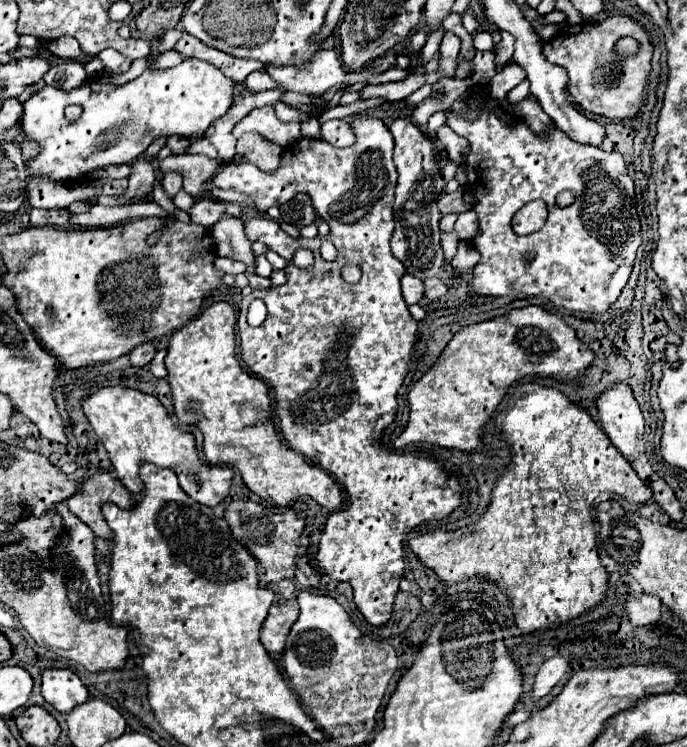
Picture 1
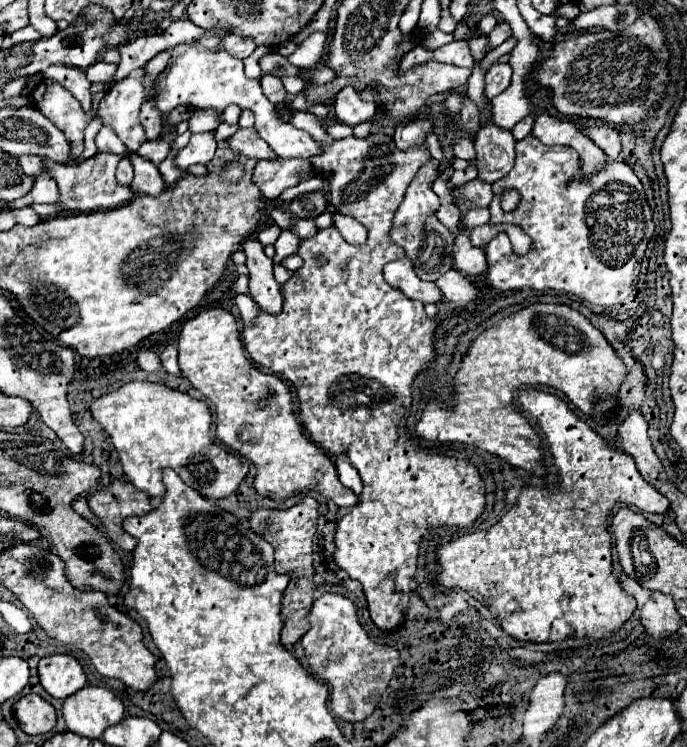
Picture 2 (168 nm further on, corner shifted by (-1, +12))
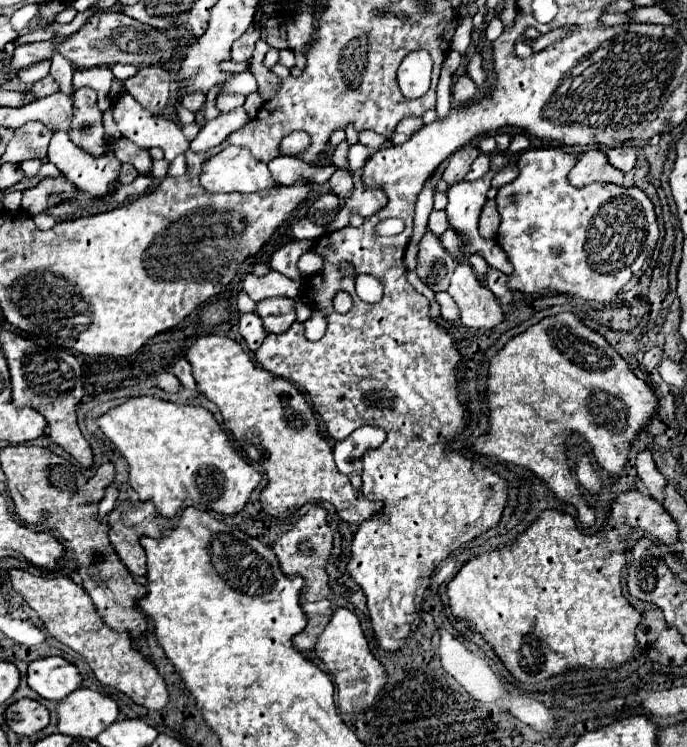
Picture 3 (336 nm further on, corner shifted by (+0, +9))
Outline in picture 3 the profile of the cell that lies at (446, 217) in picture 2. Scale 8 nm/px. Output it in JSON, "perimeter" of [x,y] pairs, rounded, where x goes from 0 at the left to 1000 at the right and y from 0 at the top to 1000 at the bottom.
{"perimeter":[[[627,282],[627,290],[624,290],[624,309],[633,312],[633,315],[642,315],[654,307],[654,293],[648,288],[648,282]]]}

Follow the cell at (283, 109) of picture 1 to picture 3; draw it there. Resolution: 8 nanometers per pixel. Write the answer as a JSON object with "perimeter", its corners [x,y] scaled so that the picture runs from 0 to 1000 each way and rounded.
{"perimeter":[[[377,52],[377,58],[371,60],[371,71],[368,79],[362,79],[362,95],[374,103],[377,111],[377,124],[383,127],[383,133],[394,133],[403,124],[406,116],[406,103],[400,98],[394,98],[389,90],[383,90],[383,76],[389,71],[392,60],[386,52]]]}

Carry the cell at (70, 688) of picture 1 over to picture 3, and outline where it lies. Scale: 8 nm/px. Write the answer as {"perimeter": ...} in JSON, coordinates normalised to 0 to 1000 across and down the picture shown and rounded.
{"perimeter":[[[66,880],[42,888],[39,914],[57,928],[57,933],[92,938],[118,917],[118,904],[112,893],[92,880]]]}

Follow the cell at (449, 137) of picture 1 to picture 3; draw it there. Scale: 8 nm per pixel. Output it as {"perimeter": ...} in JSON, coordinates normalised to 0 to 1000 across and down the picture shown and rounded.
{"perimeter":[[[680,194],[680,197],[671,197],[668,202],[662,202],[642,234],[642,240],[651,245],[651,248],[662,248],[668,242],[677,240],[686,218],[694,213],[697,207],[697,199],[689,197],[689,194]]]}

